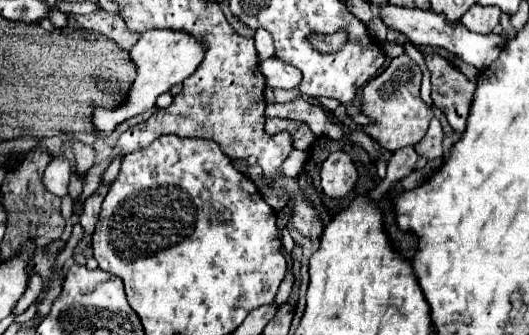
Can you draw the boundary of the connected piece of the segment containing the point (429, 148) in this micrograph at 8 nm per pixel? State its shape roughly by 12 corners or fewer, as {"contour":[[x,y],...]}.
{"contour":[[433,117],[427,135],[415,145],[421,157],[441,157],[439,119]]}

